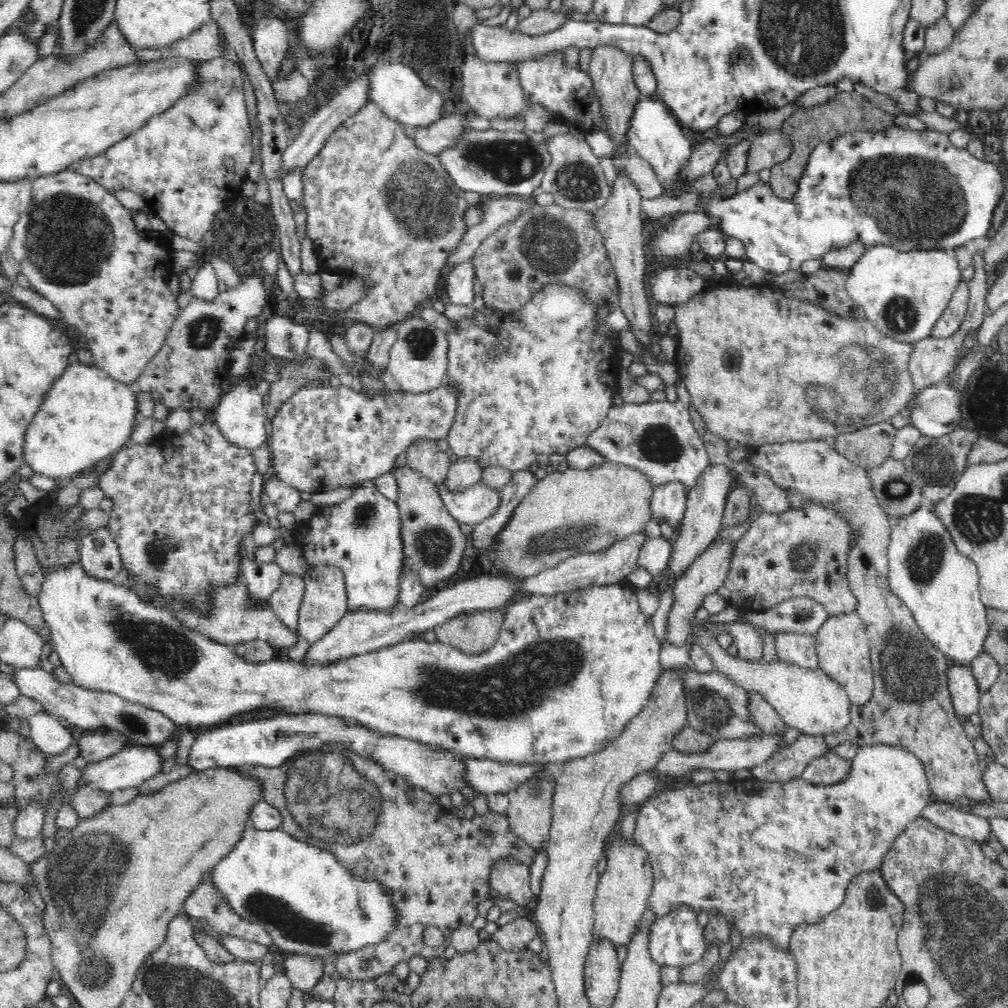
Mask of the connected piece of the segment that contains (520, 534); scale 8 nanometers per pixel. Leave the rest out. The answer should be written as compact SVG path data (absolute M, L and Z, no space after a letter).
M604 459L604 462L600 462L598 466L588 468L588 470L571 470L567 469L565 472L554 472L554 474L546 474L545 478L538 481L534 486L530 495L516 508L514 512L514 519L511 524L506 528L505 532L501 535L502 544L498 546L498 556L492 558L493 560L500 559L504 564L504 574L511 574L512 576L519 576L526 578L540 571L554 568L559 562L565 561L567 558L579 555L593 553L594 551L600 551L601 549L607 549L615 542L622 541L624 538L631 536L632 534L643 530L648 526L648 522L654 519L655 512L652 511L652 503L654 503L654 490L655 483L651 480L651 476L645 474L634 466L628 464L622 464L620 462L612 462Z

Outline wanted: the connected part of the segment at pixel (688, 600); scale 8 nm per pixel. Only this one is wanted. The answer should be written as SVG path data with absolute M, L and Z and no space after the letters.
M719 532L718 536L712 540L708 548L696 558L694 564L676 580L674 586L674 604L668 616L667 639L670 643L684 647L688 642L689 636L689 620L694 617L696 609L703 605L703 600L717 592L721 584L726 580L729 573L732 560L736 556L738 550L738 541L730 540L726 536L722 536L724 532Z

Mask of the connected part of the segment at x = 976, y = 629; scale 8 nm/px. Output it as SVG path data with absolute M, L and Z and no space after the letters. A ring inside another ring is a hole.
M922 499L916 510L902 516L891 525L888 547L890 591L911 610L915 621L954 663L968 663L982 649L983 638L989 625L985 606L981 600L979 574L974 559L962 554L953 535L946 527L945 520L934 509L934 501Z

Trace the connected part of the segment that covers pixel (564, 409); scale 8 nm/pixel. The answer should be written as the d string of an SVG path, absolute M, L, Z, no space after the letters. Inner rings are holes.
M544 283L540 288L532 290L525 303L515 309L502 310L491 307L491 310L482 310L482 312L475 310L470 312L470 316L464 316L458 320L448 320L448 325L451 327L445 332L449 349L443 384L451 390L455 404L453 421L446 433L449 453L453 459L471 457L476 459L480 469L496 467L510 472L526 470L536 461L535 456L538 454L566 455L572 450L572 447L586 443L587 434L600 426L603 418L606 418L607 412L617 403L616 400L619 400L618 376L620 369L623 369L620 363L621 349L618 348L620 331L608 324L606 315L600 315L600 307L580 287L566 283Z

